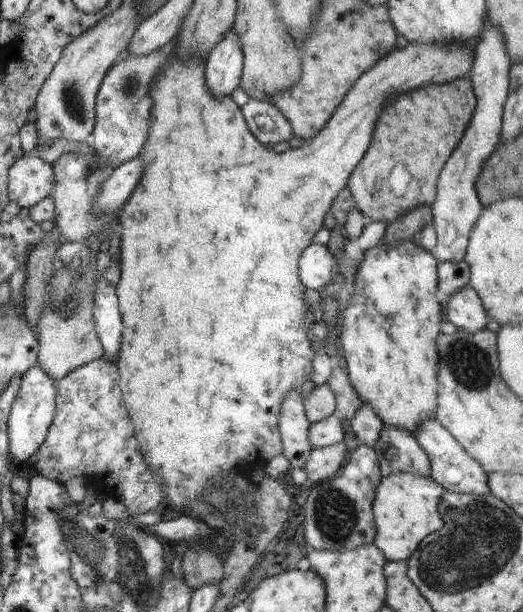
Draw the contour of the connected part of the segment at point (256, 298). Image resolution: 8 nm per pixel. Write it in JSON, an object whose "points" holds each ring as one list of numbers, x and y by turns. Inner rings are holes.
{"points":[[408,43,405,49,395,48,357,79,329,121,309,143,305,143,302,147,287,149,282,153,275,153,271,147,264,146,249,131,241,108,233,98,215,99,209,93,205,85,205,62,199,55,189,61,181,61,177,55,170,54,169,65,165,67,165,71,161,71,161,75,149,89,149,95,153,99,153,109,149,115,149,135,139,155,143,159,143,177,139,179,135,193,124,203,125,207,121,209,121,217,119,217,123,231,121,231,121,281,117,287,117,295,119,295,121,317,123,317,123,331,121,331,121,349,117,353,118,358,115,362,120,375,121,397,133,422,141,453,163,492,164,502,160,511,167,508,171,511,181,511,183,516,198,517,192,509,191,501,203,502,207,485,219,484,223,488,225,484,229,484,232,473,249,479,253,470,263,469,273,457,283,453,278,429,281,404,285,401,287,393,291,393,293,389,300,389,311,377,311,364,315,354,322,351,327,333,332,329,324,324,323,311,320,307,310,309,304,302,306,287,301,283,298,274,301,253,312,243,317,231,324,227,325,215,329,213,333,201,341,190,346,188,351,172,367,153,373,139,375,119,381,107,385,105,385,101,387,99,391,101,401,93,414,92,417,88,451,83,454,79,468,77,473,61,474,55,471,49,458,43,445,43,445,45],[308,329,312,329,315,343,307,337]]}

